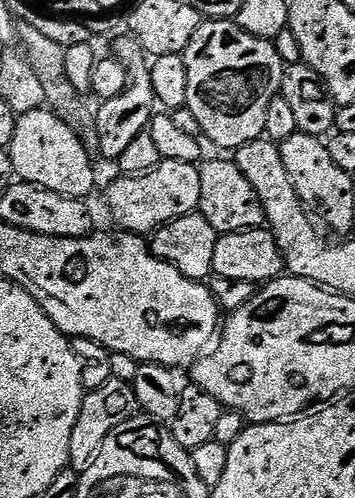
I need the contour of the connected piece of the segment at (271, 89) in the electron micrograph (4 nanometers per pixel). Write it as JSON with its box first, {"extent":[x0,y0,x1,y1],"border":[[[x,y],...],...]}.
{"extent":[185,19,287,151],"border":[[[206,19],[203,20],[202,26],[196,31],[196,35],[190,41],[190,46],[185,51],[186,66],[188,67],[188,99],[186,106],[192,111],[192,115],[196,115],[196,121],[200,123],[202,134],[205,140],[211,141],[214,145],[219,145],[222,149],[230,149],[236,151],[244,143],[259,140],[266,132],[266,124],[268,123],[269,109],[272,103],[279,100],[282,83],[286,80],[287,62],[282,62],[282,57],[278,54],[277,44],[274,41],[265,41],[256,35],[252,35],[248,31],[244,31],[239,27],[237,20],[234,19]]]}

